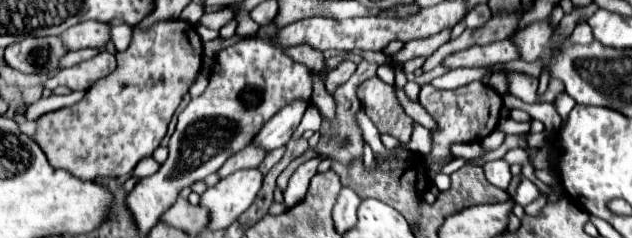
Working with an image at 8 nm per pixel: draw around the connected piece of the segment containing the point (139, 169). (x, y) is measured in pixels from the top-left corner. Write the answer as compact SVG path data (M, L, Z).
M145 157L145 159L141 159L141 161L135 165L133 175L137 175L139 179L141 179L141 177L149 177L149 175L153 175L157 169L159 169L159 163L157 163L153 157Z

